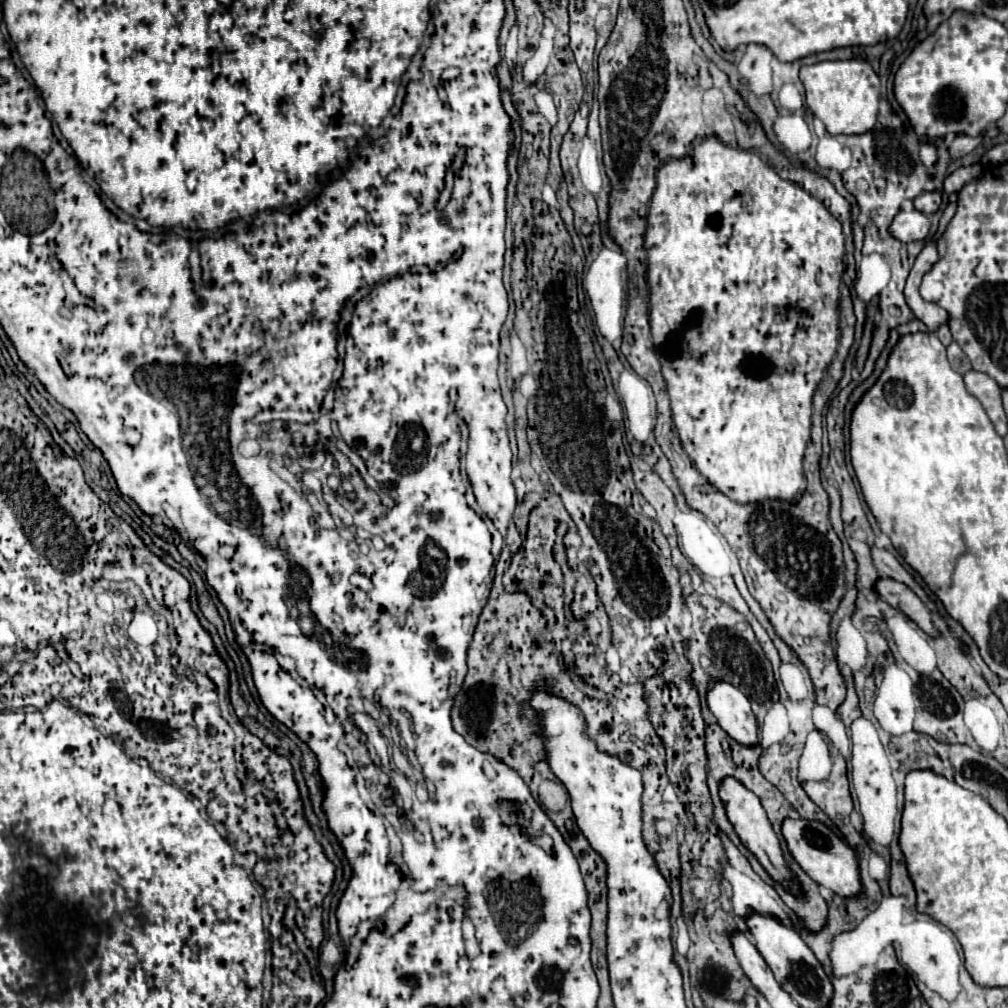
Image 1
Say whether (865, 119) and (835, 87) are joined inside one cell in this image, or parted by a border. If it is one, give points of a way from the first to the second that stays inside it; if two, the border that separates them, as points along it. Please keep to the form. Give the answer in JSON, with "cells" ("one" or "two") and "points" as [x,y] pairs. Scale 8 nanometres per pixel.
{"cells":"one","points":[[847,105]]}

